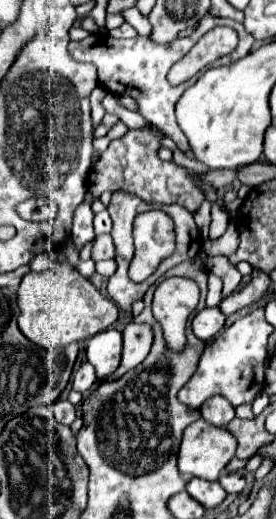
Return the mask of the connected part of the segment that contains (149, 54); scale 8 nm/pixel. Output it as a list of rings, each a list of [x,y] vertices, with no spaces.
[[[204,16],[198,24],[198,30],[188,36],[188,38],[182,38],[182,40],[174,40],[172,44],[158,44],[154,40],[150,40],[148,36],[134,36],[130,40],[116,40],[112,36],[106,36],[106,34],[92,34],[80,42],[70,42],[70,54],[74,56],[74,60],[78,62],[90,62],[96,66],[98,70],[98,82],[102,86],[106,86],[106,90],[116,90],[118,94],[128,94],[136,100],[138,104],[138,112],[156,128],[160,128],[166,136],[170,136],[176,146],[182,150],[182,152],[188,152],[188,142],[186,142],[186,136],[182,134],[180,126],[176,124],[176,114],[174,114],[174,104],[176,100],[182,96],[182,92],[186,90],[186,86],[192,84],[192,80],[180,84],[180,86],[170,86],[170,82],[166,80],[166,74],[168,70],[172,68],[172,64],[176,64],[182,56],[186,56],[192,48],[208,30],[216,28],[216,26],[230,26],[238,32],[240,36],[240,44],[238,44],[238,50],[232,52],[232,62],[244,58],[252,44],[254,44],[254,38],[244,30],[244,26],[240,22],[234,22],[234,20],[222,20],[222,18],[214,18],[214,16]]]

